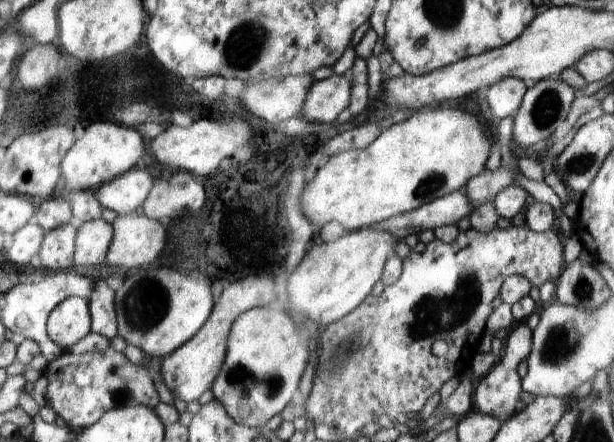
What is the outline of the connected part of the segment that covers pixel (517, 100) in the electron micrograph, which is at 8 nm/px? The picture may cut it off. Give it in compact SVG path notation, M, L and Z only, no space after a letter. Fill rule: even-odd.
M501 78L494 86L487 87L487 101L492 114L498 119L514 116L521 108L522 97L529 92L519 78Z

